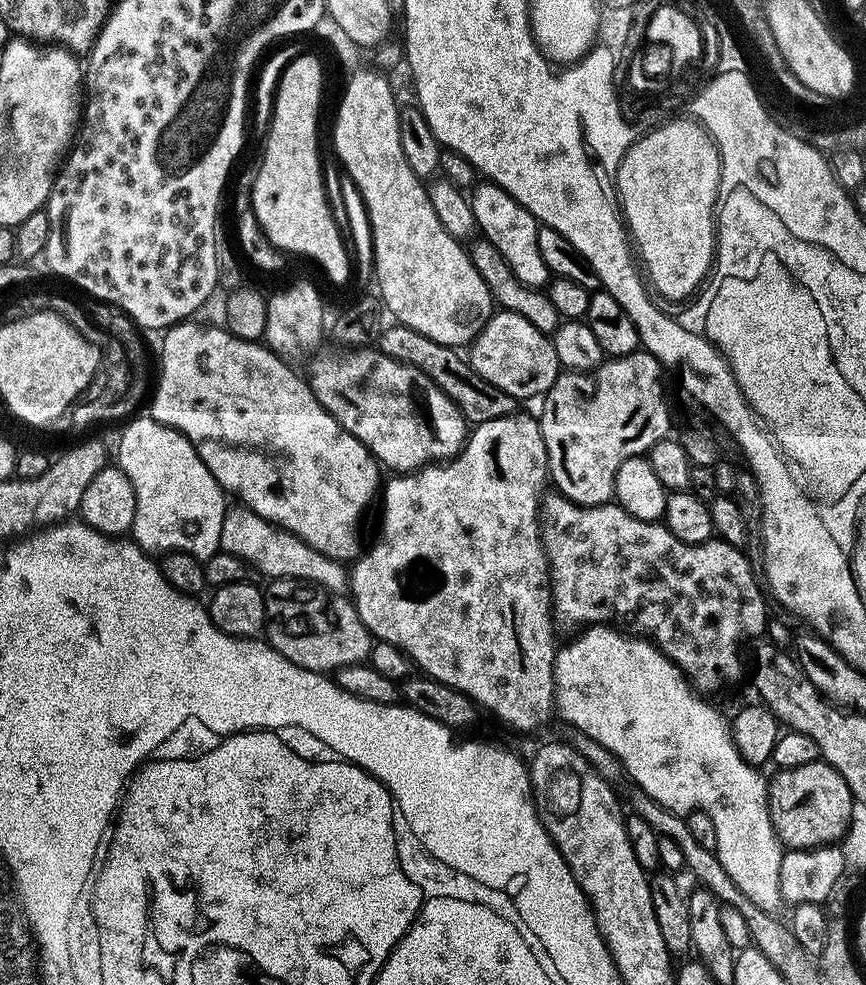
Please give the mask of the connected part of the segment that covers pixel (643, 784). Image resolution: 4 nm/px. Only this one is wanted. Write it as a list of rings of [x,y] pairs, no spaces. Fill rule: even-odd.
[[[606,624],[589,627],[585,632],[588,633],[581,640],[570,641],[565,648],[563,645],[556,653],[556,708],[559,715],[561,712],[573,724],[571,727],[575,731],[584,732],[590,738],[602,742],[602,746],[606,746],[606,750],[610,750],[619,758],[627,779],[629,781],[632,779],[631,783],[635,787],[641,788],[646,794],[650,794],[650,798],[654,798],[662,806],[678,813],[683,813],[684,808],[701,808],[712,819],[712,828],[716,831],[714,851],[719,856],[726,874],[730,874],[730,878],[734,878],[738,890],[742,890],[742,894],[746,894],[746,898],[750,898],[750,902],[754,902],[754,906],[758,906],[767,912],[776,910],[776,907],[782,904],[779,888],[779,862],[782,855],[782,845],[780,839],[776,836],[776,827],[770,822],[770,814],[768,813],[769,781],[766,776],[764,780],[763,774],[760,773],[763,771],[757,765],[749,764],[744,755],[736,749],[736,744],[732,741],[732,730],[726,716],[724,720],[723,714],[714,705],[707,704],[704,701],[707,699],[693,688],[681,668],[670,658],[666,658],[666,654],[662,654],[651,640],[639,634],[627,636],[624,630],[619,627]]]

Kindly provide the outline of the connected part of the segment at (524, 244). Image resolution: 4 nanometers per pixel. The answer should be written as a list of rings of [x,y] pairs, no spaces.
[[[491,182],[479,183],[470,196],[476,225],[481,235],[498,250],[514,276],[524,285],[539,289],[545,287],[551,279],[551,272],[542,260],[537,244],[539,221],[534,219],[516,199],[510,198],[501,187]]]

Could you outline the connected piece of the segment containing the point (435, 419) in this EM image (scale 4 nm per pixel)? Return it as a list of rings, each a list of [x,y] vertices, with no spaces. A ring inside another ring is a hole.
[[[372,346],[341,352],[341,356],[336,352],[328,352],[325,356],[317,355],[308,364],[313,363],[306,371],[307,379],[321,406],[345,430],[354,434],[358,442],[365,444],[385,469],[393,468],[391,471],[396,474],[419,472],[421,468],[447,461],[460,453],[469,436],[470,425],[458,406],[454,406],[451,398],[438,390],[438,386],[434,386],[434,382],[430,382],[430,378],[422,374],[422,370],[409,364],[394,362],[394,358],[386,358],[386,354]]]

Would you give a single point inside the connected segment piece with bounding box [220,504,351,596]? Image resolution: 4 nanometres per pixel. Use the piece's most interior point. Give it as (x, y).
(279, 554)

